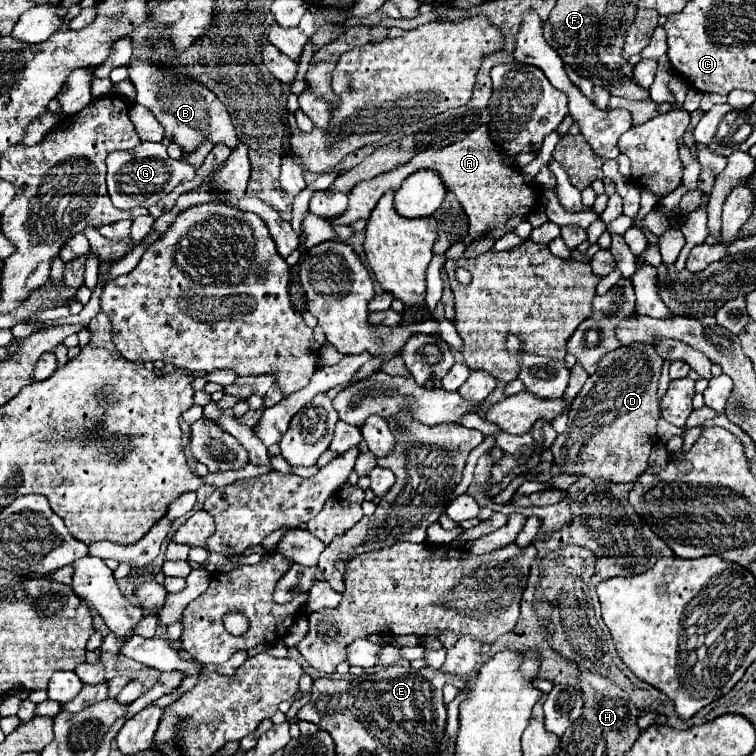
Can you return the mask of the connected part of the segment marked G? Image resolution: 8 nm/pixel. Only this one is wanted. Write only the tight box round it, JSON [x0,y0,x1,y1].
[106,142,196,210]

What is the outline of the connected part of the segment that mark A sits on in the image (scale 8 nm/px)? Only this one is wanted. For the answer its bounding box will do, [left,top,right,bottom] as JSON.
[330,126,538,238]

